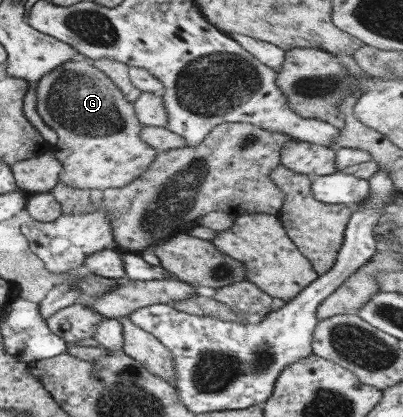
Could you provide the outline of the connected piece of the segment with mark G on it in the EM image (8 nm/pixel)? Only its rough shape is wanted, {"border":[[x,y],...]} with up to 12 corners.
{"border":[[91,61],[36,83],[58,182],[120,188],[157,154]]}

